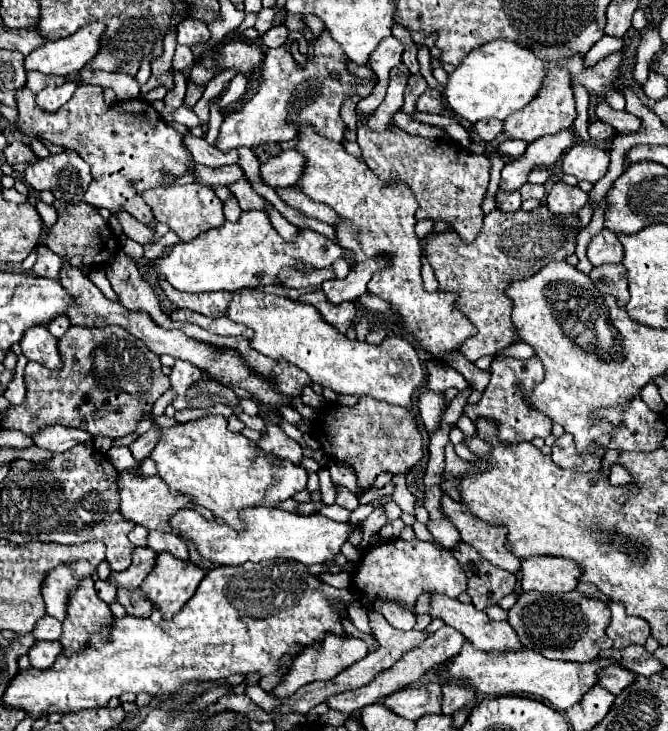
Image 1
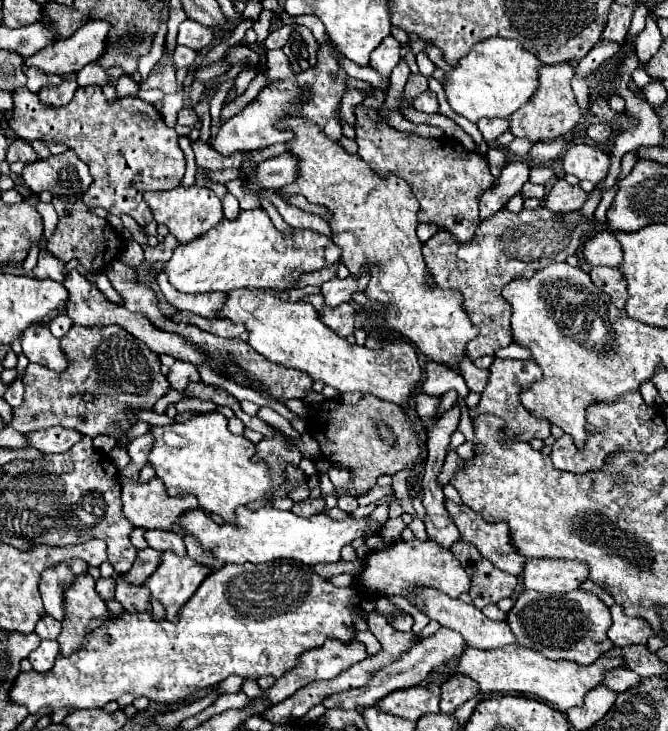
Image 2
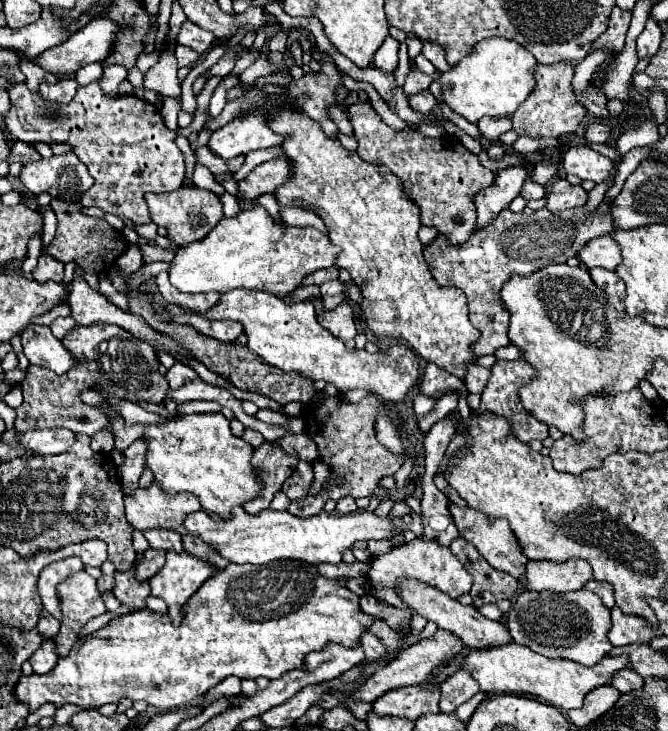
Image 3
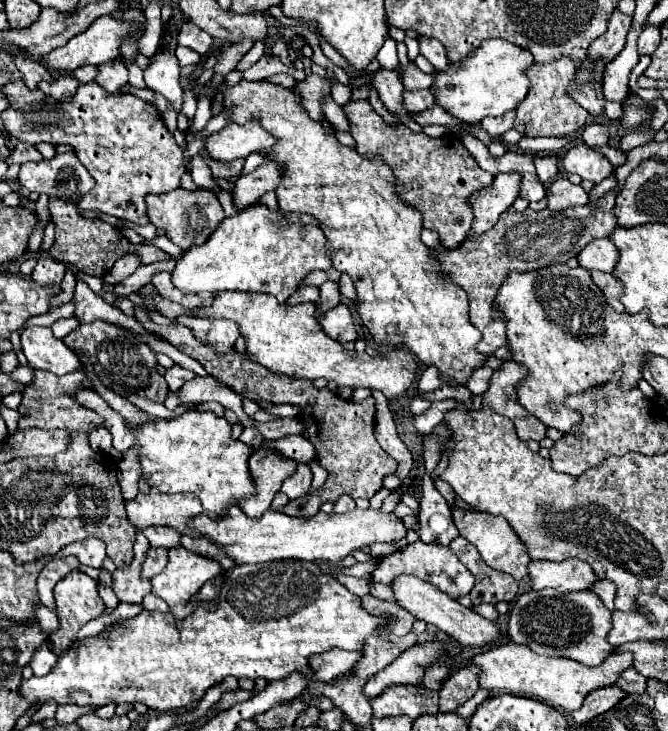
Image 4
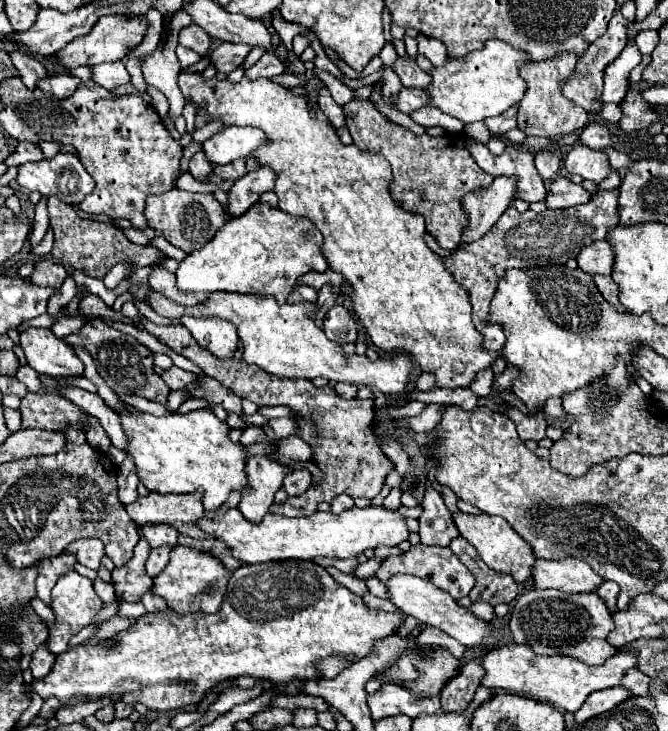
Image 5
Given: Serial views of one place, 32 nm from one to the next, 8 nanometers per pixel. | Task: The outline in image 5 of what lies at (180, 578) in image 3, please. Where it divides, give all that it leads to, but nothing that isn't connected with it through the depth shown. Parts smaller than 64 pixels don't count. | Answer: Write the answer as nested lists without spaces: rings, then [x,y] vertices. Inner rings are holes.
[[[174,546],[170,562],[168,562],[168,568],[164,568],[164,572],[160,572],[160,576],[154,578],[152,592],[162,596],[176,614],[192,614],[192,612],[198,610],[214,614],[220,608],[228,578],[230,578],[230,572],[222,566],[222,562],[218,558],[214,558],[214,556],[206,554],[206,552],[198,552],[194,548]],[[208,586],[216,588],[214,590],[214,601],[200,601],[200,594]]]

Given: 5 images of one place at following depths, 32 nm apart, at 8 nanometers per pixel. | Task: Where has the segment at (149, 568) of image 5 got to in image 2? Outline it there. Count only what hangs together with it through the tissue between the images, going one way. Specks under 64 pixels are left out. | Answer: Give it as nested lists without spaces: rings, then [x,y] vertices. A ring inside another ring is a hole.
[[[142,548],[142,550],[138,550],[132,568],[130,568],[126,574],[120,574],[118,578],[122,578],[124,582],[130,582],[130,584],[140,586],[140,584],[156,570],[156,566],[160,564],[160,554],[162,554],[162,552],[152,550],[152,548]]]

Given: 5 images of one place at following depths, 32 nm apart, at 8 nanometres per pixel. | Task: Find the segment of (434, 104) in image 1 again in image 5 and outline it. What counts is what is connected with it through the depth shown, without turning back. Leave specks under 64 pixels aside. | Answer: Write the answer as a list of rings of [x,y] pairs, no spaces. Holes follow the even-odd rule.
[[[402,87],[398,98],[396,98],[396,106],[400,112],[412,114],[412,112],[428,106],[428,92],[417,88]]]

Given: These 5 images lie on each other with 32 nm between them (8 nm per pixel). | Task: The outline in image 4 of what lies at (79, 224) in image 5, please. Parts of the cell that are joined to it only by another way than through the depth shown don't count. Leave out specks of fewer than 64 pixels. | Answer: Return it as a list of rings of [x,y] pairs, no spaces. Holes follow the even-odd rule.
[[[50,198],[48,210],[50,210],[50,214],[54,218],[54,224],[56,224],[56,240],[54,240],[52,248],[48,250],[48,254],[54,260],[64,262],[64,264],[72,264],[72,266],[76,266],[78,270],[82,270],[86,274],[102,278],[114,266],[114,262],[120,256],[128,254],[128,252],[136,252],[140,256],[142,264],[150,264],[150,262],[156,262],[156,260],[170,260],[172,258],[170,254],[166,254],[164,250],[160,250],[160,248],[156,248],[152,244],[130,244],[122,236],[120,230],[112,228],[104,220],[82,216],[74,203],[64,202],[60,198]]]

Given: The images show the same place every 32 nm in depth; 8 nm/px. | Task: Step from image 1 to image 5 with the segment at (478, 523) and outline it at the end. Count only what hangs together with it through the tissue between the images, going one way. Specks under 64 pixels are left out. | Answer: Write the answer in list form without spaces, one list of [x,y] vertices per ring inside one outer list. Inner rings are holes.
[[[454,512],[452,514],[454,524],[460,532],[460,536],[464,536],[482,556],[482,560],[496,572],[504,572],[510,574],[518,584],[524,582],[526,578],[530,578],[530,566],[534,564],[534,556],[530,546],[510,528],[510,524],[502,518],[502,516],[490,516],[490,514],[464,514],[464,512]]]

